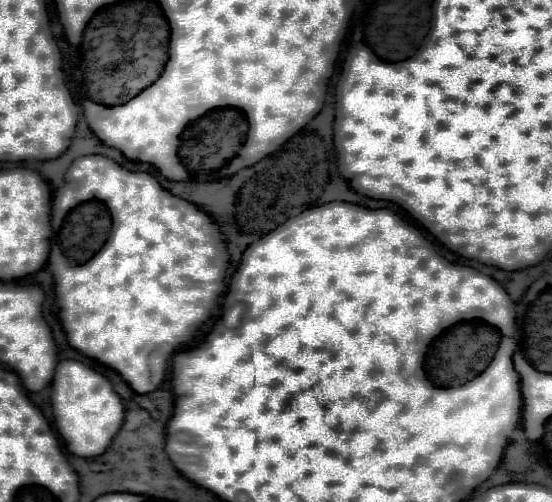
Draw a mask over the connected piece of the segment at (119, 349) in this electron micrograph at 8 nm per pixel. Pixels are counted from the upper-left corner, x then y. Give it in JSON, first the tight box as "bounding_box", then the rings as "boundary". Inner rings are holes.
{"bounding_box":[49,156,230,394],"boundary":[[[82,156],[82,158],[76,158],[67,169],[66,176],[64,176],[64,183],[56,190],[53,188],[53,194],[52,227],[54,229],[60,229],[58,238],[56,238],[60,247],[51,248],[49,268],[52,272],[52,278],[54,278],[54,286],[56,286],[54,288],[54,292],[56,292],[56,304],[54,306],[56,306],[56,314],[60,318],[62,330],[66,332],[68,344],[76,352],[80,352],[80,354],[84,354],[84,356],[88,356],[88,358],[92,358],[92,360],[96,360],[96,362],[100,362],[100,364],[116,370],[122,376],[122,380],[136,394],[148,394],[148,392],[158,389],[165,380],[166,367],[168,366],[170,354],[174,354],[176,348],[180,348],[180,346],[184,346],[184,344],[188,344],[188,342],[194,340],[196,330],[208,320],[210,310],[216,304],[216,298],[227,291],[227,283],[224,280],[226,278],[226,267],[228,266],[230,256],[228,256],[228,250],[224,246],[224,240],[220,238],[218,226],[212,222],[210,216],[206,216],[204,212],[200,212],[194,204],[190,204],[186,200],[180,200],[180,198],[172,196],[170,192],[166,192],[156,182],[156,178],[152,178],[150,174],[146,174],[146,172],[128,172],[122,166],[118,166],[116,162],[108,160],[106,156]],[[68,240],[76,240],[76,244],[80,244],[80,252],[96,252],[96,254],[90,260],[86,260],[84,264],[72,266],[72,264],[68,264],[68,260],[64,256],[64,244],[68,244]]]}

